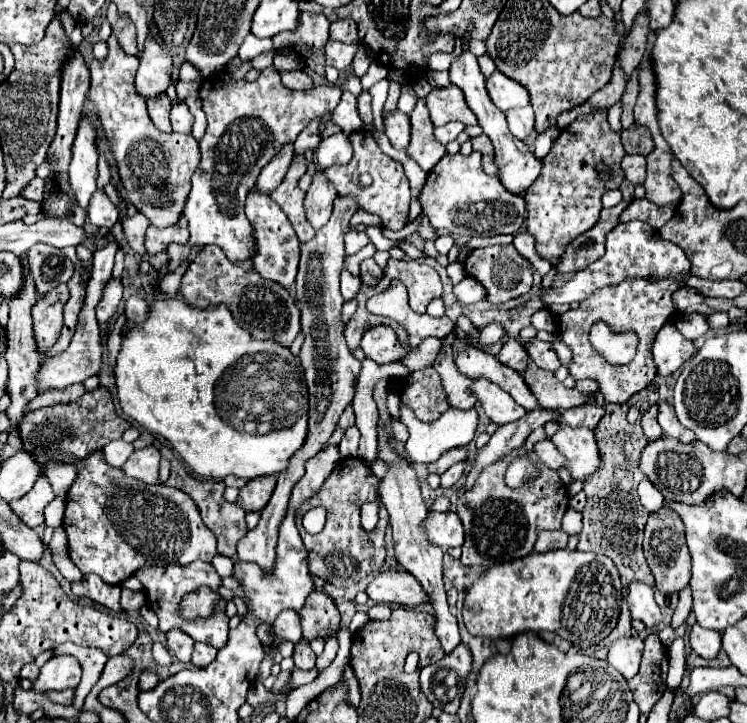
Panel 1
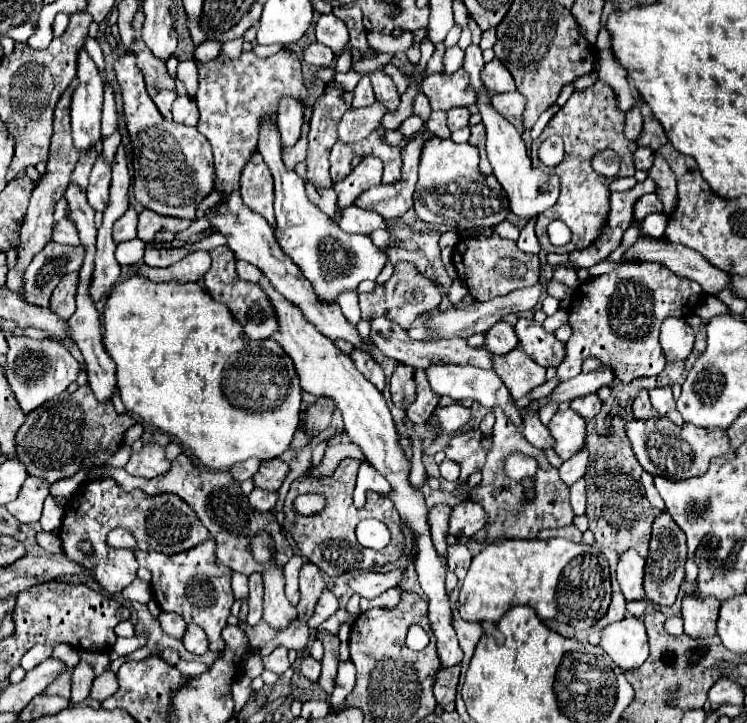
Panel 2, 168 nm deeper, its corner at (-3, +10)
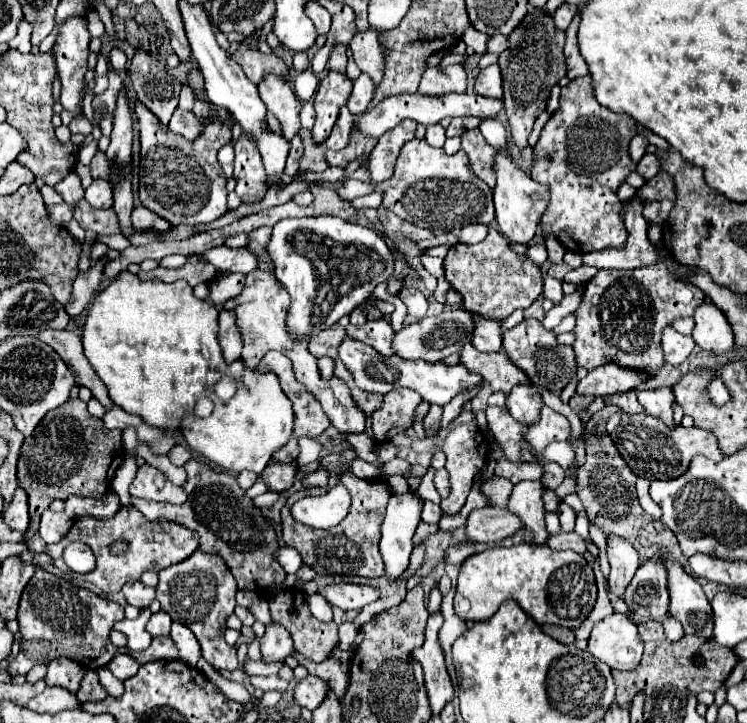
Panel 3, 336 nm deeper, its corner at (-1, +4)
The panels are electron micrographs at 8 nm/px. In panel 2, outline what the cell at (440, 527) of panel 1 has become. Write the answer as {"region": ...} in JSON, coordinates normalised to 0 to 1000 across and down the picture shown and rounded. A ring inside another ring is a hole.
{"region":[[[620,693],[606,701],[601,718],[601,740],[617,748],[625,748],[649,726],[649,710],[639,696]]]}

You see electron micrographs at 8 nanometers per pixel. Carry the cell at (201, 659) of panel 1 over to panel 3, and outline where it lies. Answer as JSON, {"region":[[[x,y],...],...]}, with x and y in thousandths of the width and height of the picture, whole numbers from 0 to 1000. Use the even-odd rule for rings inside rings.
{"region":[[[232,862],[229,884],[234,887],[234,892],[240,898],[240,911],[245,917],[250,917],[253,923],[261,923],[269,909],[269,895],[266,895],[261,878],[253,873],[253,867],[248,867],[242,862]]]}

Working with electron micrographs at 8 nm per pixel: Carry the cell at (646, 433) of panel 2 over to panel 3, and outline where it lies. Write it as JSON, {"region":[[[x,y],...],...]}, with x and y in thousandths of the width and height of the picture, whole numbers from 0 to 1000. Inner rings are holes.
{"region":[[[823,571],[818,574],[818,580],[813,580],[813,599],[821,607],[826,624],[831,627],[831,632],[839,638],[842,649],[853,657],[861,660],[866,665],[874,663],[904,663],[909,657],[914,657],[922,646],[925,632],[930,629],[944,629],[952,638],[965,638],[968,627],[963,624],[960,607],[952,602],[952,596],[936,593],[936,591],[901,591],[896,593],[890,585],[885,585],[885,580],[871,577],[866,571],[855,571],[855,574],[842,574],[842,571]]]}

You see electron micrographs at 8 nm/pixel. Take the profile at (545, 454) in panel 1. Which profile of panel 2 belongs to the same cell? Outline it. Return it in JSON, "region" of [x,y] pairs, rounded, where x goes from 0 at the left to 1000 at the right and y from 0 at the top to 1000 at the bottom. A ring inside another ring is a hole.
{"region":[[[697,566],[697,577],[700,577],[700,602],[703,607],[722,618],[722,621],[740,621],[743,607],[738,604],[735,593],[722,582],[722,574],[716,571],[700,571],[703,566]]]}

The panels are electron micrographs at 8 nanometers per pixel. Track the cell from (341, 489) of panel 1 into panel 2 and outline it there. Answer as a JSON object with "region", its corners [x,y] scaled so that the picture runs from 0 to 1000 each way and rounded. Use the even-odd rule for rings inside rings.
{"region":[[[459,635],[451,649],[446,651],[446,657],[440,660],[416,660],[416,657],[403,657],[390,668],[390,676],[384,682],[382,690],[382,723],[379,729],[390,737],[390,743],[395,746],[398,757],[403,759],[406,770],[411,770],[416,779],[422,779],[432,793],[448,798],[448,795],[459,795],[467,790],[489,790],[497,787],[502,781],[510,779],[523,779],[531,776],[539,765],[539,737],[537,737],[537,718],[531,704],[526,701],[526,696],[521,690],[507,687],[505,682],[494,679],[491,682],[491,696],[486,704],[475,704],[473,701],[473,676],[475,676],[475,660],[478,660],[478,649],[481,649],[481,638],[478,635]],[[406,682],[427,682],[435,687],[435,704],[424,712],[400,712],[392,704],[392,693],[406,685]],[[491,715],[502,715],[507,721],[513,721],[521,734],[523,734],[523,751],[515,757],[515,762],[502,762],[502,759],[491,759],[483,757],[478,743],[475,743],[475,729],[483,718]]]}

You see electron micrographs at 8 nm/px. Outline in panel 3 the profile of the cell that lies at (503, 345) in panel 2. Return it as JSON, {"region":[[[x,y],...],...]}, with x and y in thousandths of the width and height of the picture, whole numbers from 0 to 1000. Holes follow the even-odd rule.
{"region":[[[639,436],[633,438],[636,455],[633,455],[633,480],[639,480],[639,485],[647,488],[657,488],[657,485],[671,485],[671,450],[660,441],[647,441]]]}

